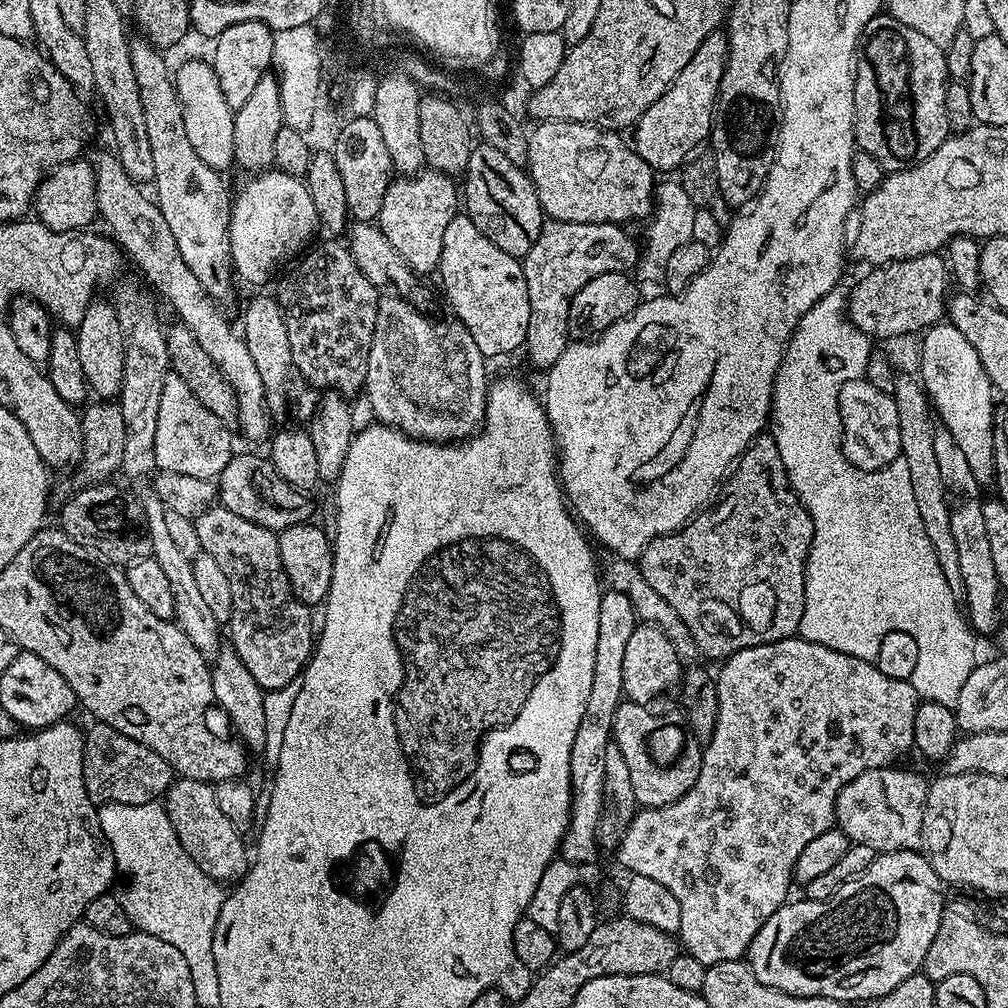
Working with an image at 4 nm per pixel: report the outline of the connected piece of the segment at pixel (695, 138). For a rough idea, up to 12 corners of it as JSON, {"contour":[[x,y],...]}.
{"contour":[[711,32],[634,126],[657,173],[709,139],[727,61]]}

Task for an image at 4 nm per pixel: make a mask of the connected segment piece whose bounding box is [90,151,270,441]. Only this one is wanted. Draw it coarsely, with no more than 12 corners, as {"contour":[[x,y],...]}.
{"contour":[[90,156],[111,239],[176,311],[267,441],[258,366],[182,262],[162,210],[120,157]]}

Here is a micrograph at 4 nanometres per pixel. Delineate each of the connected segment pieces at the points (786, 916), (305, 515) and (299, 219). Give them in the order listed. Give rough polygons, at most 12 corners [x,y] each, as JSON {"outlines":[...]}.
{"outlines":[[[885,852],[784,903],[746,963],[786,994],[875,1001],[946,911],[927,855]],[[233,454],[218,500],[277,534],[313,519],[267,455]],[[253,175],[228,223],[235,275],[266,283],[309,247],[303,179]]]}

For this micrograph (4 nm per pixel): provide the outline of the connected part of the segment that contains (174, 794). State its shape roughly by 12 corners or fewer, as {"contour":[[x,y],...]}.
{"contour":[[176,778],[162,803],[198,870],[221,882],[248,870],[245,837],[215,787]]}

